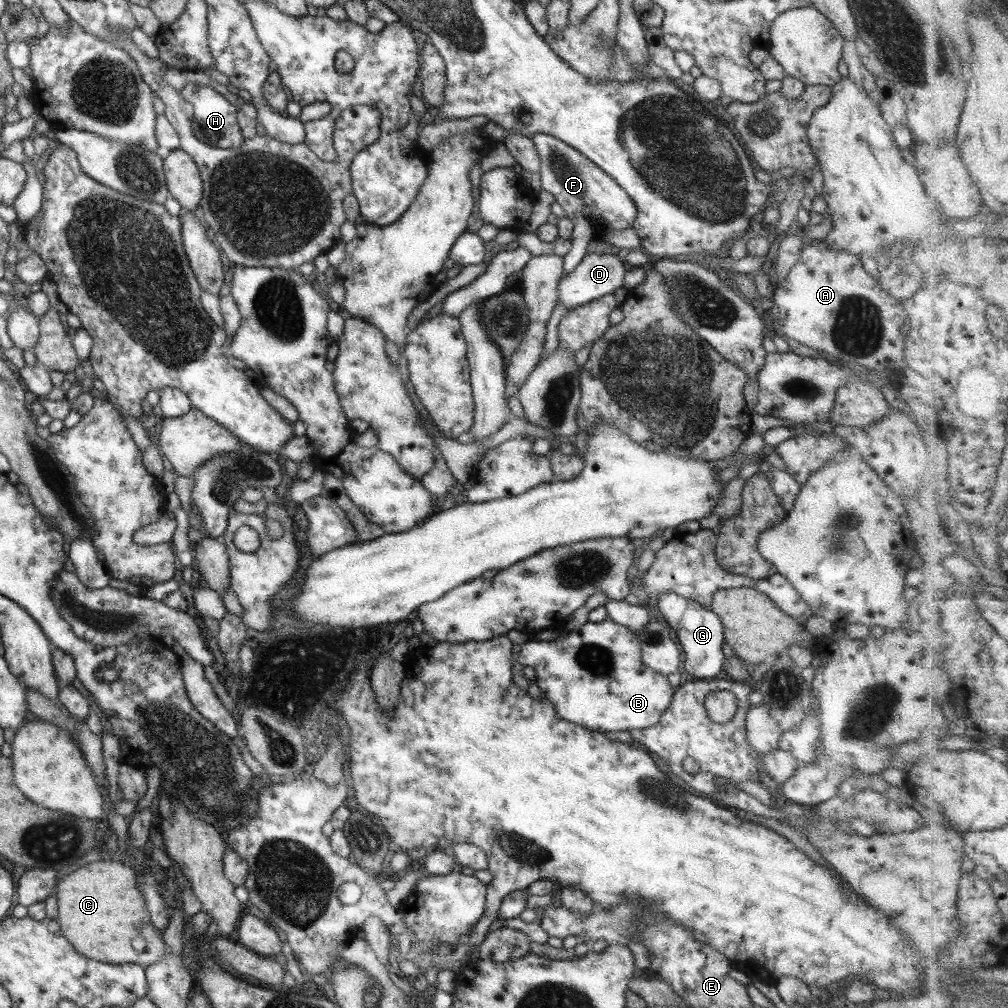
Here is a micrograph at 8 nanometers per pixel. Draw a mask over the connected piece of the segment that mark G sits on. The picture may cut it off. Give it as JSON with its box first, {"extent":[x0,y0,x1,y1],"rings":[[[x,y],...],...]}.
{"extent":[650,592,726,680],"rings":[[[674,592],[662,593],[654,599],[650,608],[660,614],[664,623],[668,624],[678,634],[678,642],[686,654],[686,672],[700,680],[716,678],[724,671],[726,660],[722,646],[724,646],[724,628],[720,618],[710,609],[703,608],[694,600],[686,600]]]}

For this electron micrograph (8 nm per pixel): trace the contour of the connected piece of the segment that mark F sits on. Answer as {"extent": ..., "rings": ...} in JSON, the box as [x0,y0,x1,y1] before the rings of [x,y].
{"extent":[532,134,638,236],"rings":[[[536,134],[532,136],[532,140],[541,161],[539,173],[542,190],[555,197],[556,202],[562,206],[566,216],[573,223],[576,214],[580,212],[590,222],[595,236],[601,236],[604,228],[612,228],[612,230],[633,228],[632,224],[638,214],[636,203],[598,165],[568,144],[548,134]]]}

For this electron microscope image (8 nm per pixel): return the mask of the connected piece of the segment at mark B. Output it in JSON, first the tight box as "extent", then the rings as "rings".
{"extent":[517,620,676,733],"rings":[[[604,620],[600,623],[588,622],[584,627],[581,627],[575,632],[570,632],[566,638],[557,638],[552,641],[526,641],[522,646],[522,650],[517,654],[518,662],[524,667],[529,666],[536,671],[536,684],[542,690],[543,698],[548,699],[554,704],[556,713],[560,715],[564,720],[569,720],[570,723],[582,725],[588,727],[590,730],[601,731],[602,733],[618,732],[618,731],[638,731],[646,728],[651,728],[656,724],[659,724],[662,713],[670,706],[672,702],[673,694],[676,688],[673,688],[668,680],[668,676],[656,673],[648,666],[644,665],[641,655],[642,650],[640,648],[640,640],[637,638],[637,634],[632,633],[628,628],[616,624],[612,620]]]}

